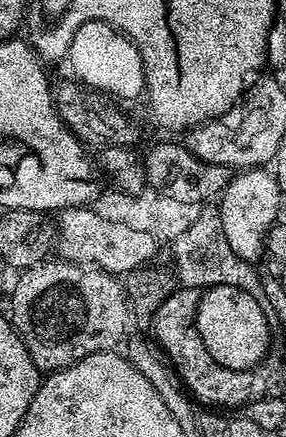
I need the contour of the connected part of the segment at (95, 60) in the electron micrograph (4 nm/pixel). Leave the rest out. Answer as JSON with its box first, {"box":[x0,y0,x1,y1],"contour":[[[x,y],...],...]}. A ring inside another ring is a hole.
{"box":[67,21,146,100],"contour":[[[101,21],[79,25],[67,47],[72,74],[84,87],[99,90],[117,98],[133,100],[146,89],[144,64],[139,49],[118,30]]]}

